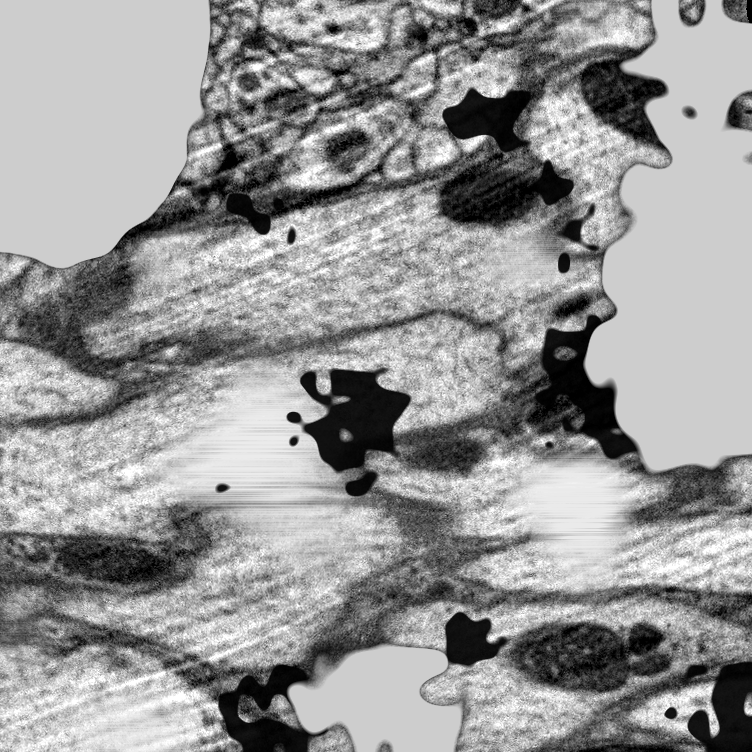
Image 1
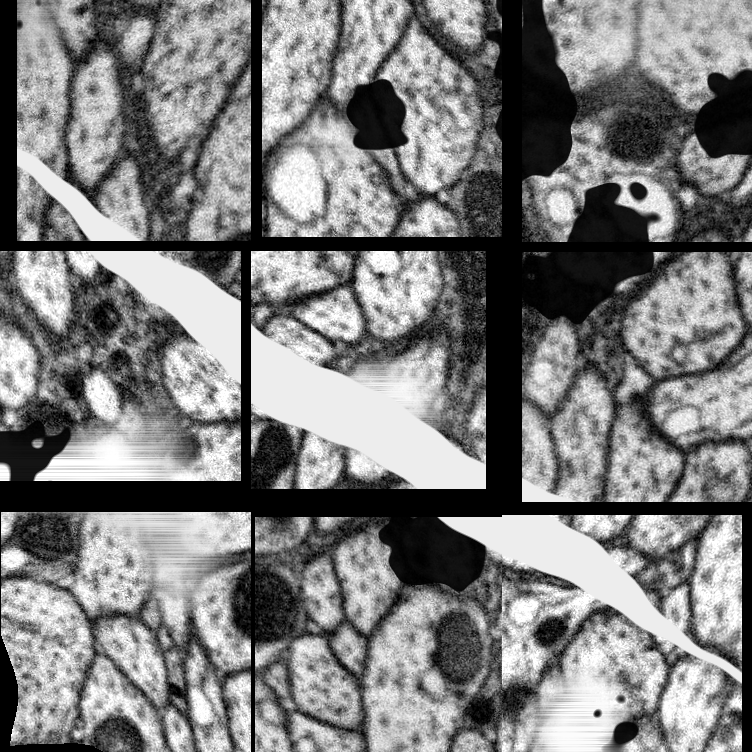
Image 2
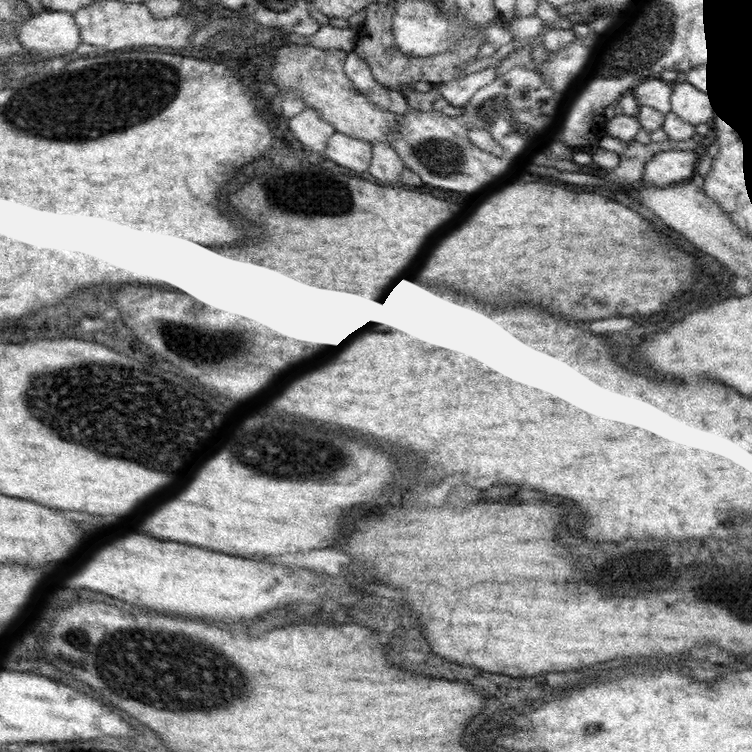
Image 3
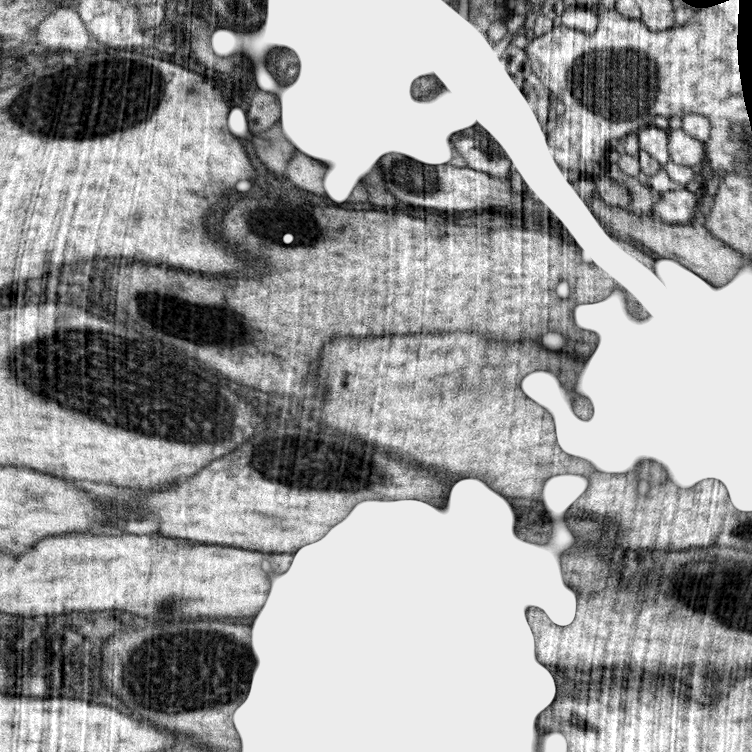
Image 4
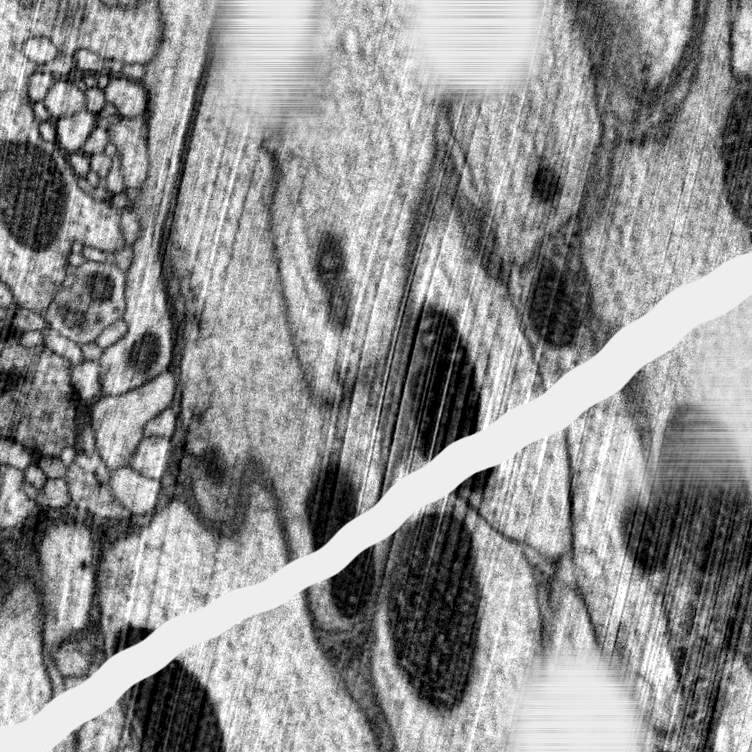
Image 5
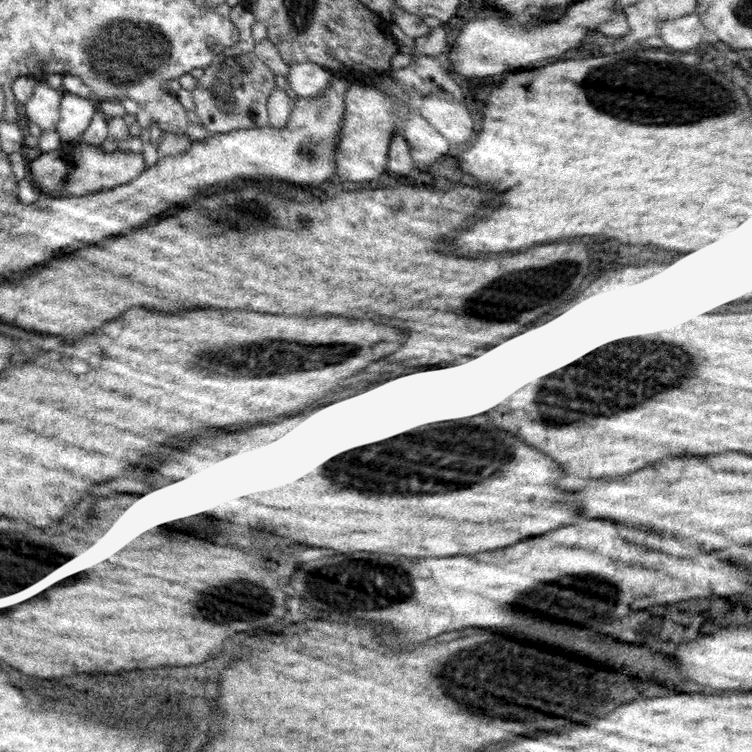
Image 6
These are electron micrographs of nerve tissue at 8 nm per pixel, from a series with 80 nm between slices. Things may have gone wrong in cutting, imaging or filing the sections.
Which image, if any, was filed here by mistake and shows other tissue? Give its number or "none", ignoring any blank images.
2

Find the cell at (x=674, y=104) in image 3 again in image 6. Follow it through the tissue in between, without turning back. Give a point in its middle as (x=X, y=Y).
(x=44, y=111)

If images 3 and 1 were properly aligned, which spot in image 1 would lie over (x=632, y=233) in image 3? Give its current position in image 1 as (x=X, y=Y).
(x=118, y=280)

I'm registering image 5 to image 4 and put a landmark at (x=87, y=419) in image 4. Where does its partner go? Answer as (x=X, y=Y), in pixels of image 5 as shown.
(x=482, y=652)

